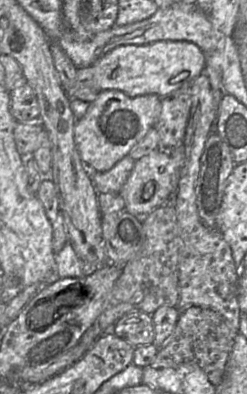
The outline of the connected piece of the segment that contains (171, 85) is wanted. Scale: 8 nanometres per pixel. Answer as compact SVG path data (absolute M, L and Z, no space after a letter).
M161 40L143 45L117 46L91 66L99 90L120 90L130 97L156 94L163 98L183 86L190 86L205 71L206 55L195 43Z

